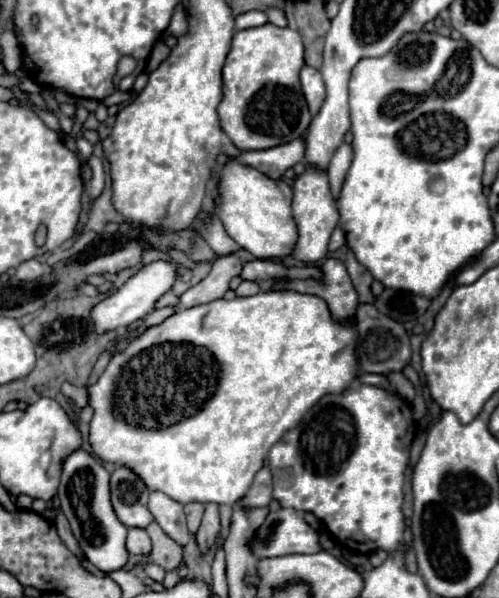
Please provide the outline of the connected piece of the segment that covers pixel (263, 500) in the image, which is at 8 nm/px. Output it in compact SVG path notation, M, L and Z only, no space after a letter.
M264 466L254 476L254 482L242 500L244 500L244 506L268 506L270 504L270 500L272 500L272 472L268 466Z

